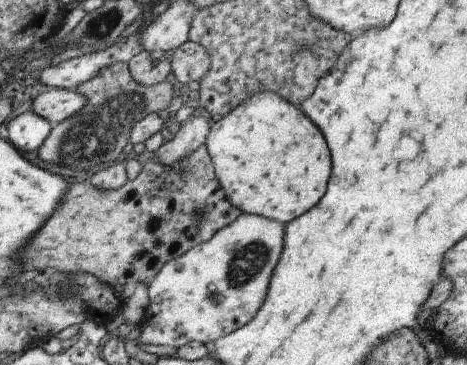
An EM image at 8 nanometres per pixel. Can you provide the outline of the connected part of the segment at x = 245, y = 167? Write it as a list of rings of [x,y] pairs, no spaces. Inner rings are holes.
[[[258,92],[244,98],[219,121],[211,122],[205,148],[212,160],[213,170],[223,196],[242,214],[276,219],[288,223],[294,217],[308,211],[324,195],[330,175],[330,155],[320,131],[290,102],[272,92]],[[290,179],[294,179],[294,191],[290,193]]]

